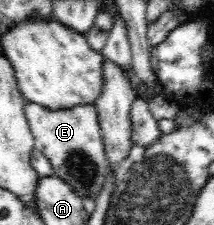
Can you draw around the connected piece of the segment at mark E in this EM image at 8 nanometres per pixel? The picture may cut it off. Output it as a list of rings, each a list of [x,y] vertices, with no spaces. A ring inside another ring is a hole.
[[[23,98],[23,111],[34,137],[35,149],[50,159],[55,174],[71,184],[81,198],[90,196],[95,199],[103,188],[105,172],[109,169],[95,103],[52,109]]]

